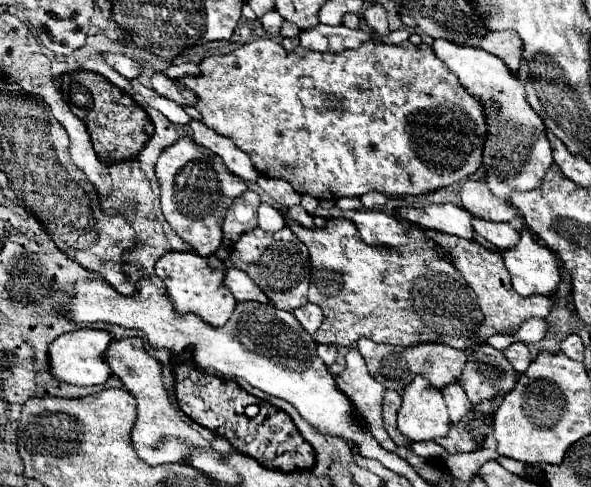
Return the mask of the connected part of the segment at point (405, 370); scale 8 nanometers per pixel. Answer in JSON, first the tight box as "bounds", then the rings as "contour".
{"bounds":[356,338,466,392],"contour":[[[360,338],[356,342],[356,348],[362,354],[362,358],[366,360],[370,376],[376,382],[380,382],[384,388],[396,390],[396,392],[402,392],[406,388],[406,384],[410,384],[414,374],[422,374],[436,388],[444,388],[446,384],[458,380],[458,372],[462,372],[464,364],[466,364],[466,352],[464,350],[456,350],[448,344],[438,344],[438,342],[422,342],[422,344],[408,348],[408,346],[376,344],[368,338]]]}

